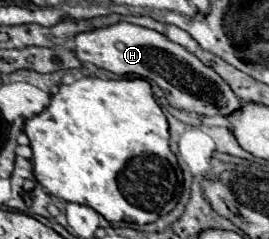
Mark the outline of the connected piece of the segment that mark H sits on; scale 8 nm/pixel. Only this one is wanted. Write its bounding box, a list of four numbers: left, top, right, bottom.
[73,22,239,116]

